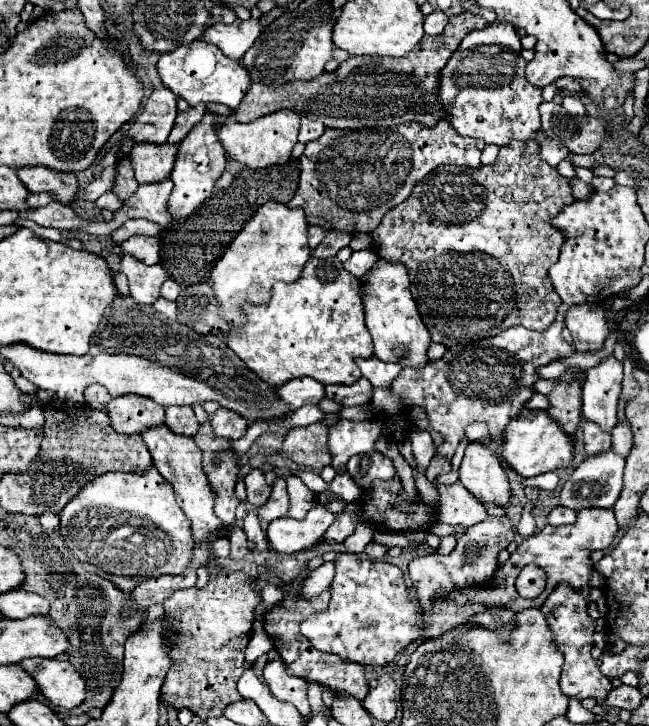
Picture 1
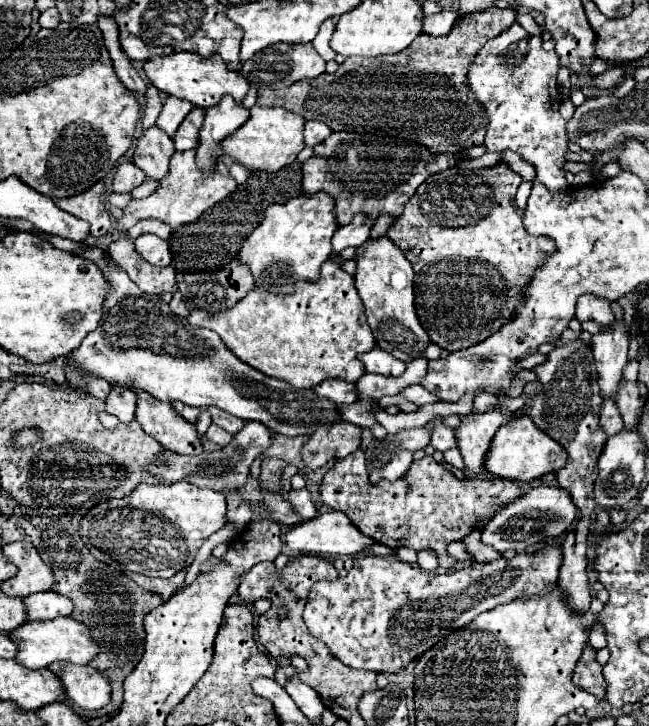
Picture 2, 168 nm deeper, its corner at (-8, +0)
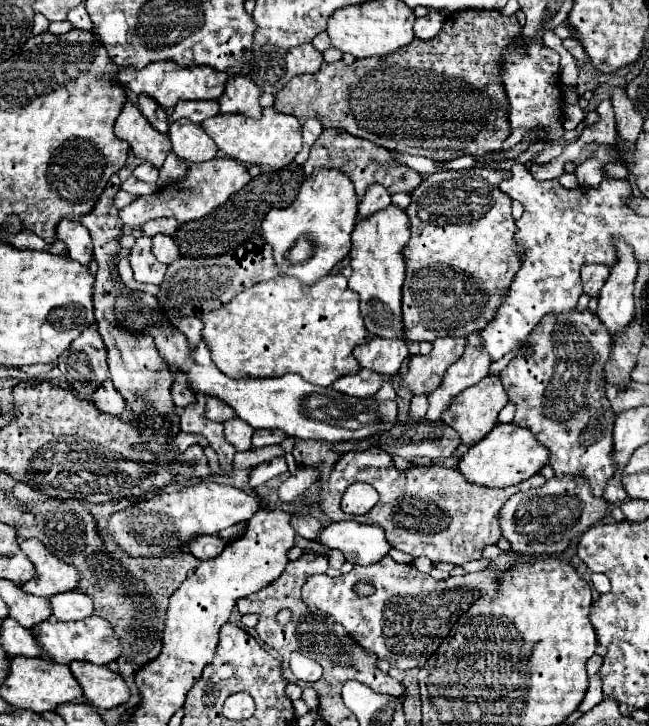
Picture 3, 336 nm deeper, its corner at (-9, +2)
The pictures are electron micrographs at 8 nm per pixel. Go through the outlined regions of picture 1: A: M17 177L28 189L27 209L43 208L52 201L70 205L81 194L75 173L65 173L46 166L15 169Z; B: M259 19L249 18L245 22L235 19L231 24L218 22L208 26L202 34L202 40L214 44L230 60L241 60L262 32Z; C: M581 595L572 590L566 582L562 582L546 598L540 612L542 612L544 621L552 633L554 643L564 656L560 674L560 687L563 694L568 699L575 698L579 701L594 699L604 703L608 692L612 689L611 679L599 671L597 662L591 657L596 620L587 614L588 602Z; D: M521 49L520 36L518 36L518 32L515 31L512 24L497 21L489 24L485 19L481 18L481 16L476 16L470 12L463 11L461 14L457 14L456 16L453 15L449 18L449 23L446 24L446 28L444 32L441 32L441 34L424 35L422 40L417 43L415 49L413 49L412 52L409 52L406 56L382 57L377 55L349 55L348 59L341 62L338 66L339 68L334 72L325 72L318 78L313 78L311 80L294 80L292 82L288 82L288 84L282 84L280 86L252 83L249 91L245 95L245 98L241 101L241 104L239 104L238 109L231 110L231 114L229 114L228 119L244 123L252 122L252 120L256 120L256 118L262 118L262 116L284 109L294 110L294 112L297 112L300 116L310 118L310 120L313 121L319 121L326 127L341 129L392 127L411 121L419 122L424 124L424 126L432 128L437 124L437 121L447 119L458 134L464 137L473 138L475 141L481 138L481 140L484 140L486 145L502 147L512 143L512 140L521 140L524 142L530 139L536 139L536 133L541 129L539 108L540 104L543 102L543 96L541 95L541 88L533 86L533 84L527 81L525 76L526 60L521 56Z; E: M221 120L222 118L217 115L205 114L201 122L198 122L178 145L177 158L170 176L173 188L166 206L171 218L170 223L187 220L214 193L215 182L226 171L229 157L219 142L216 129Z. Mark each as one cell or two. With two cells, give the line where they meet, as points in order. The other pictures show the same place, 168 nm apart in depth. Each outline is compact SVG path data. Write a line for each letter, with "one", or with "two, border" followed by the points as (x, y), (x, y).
A: two, border (28, 191), (48, 191), (56, 200)
B: one
C: one
D: two, border (488, 24), (470, 30), (460, 40), (438, 73), (436, 94), (446, 118)
E: one

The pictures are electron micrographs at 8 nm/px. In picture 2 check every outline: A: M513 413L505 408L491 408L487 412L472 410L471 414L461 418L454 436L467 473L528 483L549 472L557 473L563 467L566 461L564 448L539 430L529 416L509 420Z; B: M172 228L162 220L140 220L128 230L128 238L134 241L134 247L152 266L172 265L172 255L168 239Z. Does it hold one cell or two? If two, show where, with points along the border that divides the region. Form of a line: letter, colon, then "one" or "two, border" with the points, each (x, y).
A: two, border (509, 420), (496, 431), (488, 445), (488, 450), (483, 458), (485, 473)
B: two, border (167, 239), (152, 233), (143, 233), (134, 241)

